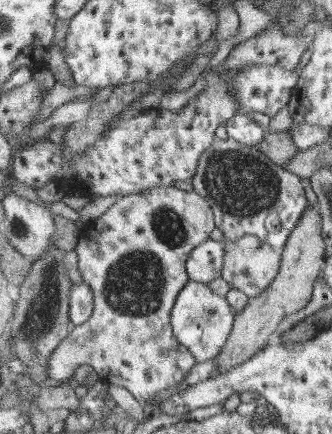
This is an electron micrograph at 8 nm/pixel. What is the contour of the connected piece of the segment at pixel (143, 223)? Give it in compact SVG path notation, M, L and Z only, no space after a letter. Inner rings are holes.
M158 186L153 189L147 189L147 191L141 191L133 193L133 195L127 195L125 197L119 197L116 202L96 221L94 221L91 229L85 229L79 243L74 251L78 254L78 270L85 283L89 284L94 290L94 313L87 320L87 322L72 327L71 333L63 342L57 346L57 349L51 354L49 359L49 365L47 365L47 378L51 383L62 383L65 380L73 377L75 371L81 367L81 365L90 364L90 366L105 378L105 384L112 383L113 385L121 385L126 388L139 402L145 399L150 399L152 396L157 395L159 391L163 389L169 389L169 387L182 386L185 377L189 375L190 371L196 365L195 356L191 353L191 349L187 345L183 345L183 342L179 341L179 338L175 337L175 328L171 324L171 314L175 310L176 301L178 300L179 293L190 282L190 274L187 271L188 260L191 253L199 245L205 243L211 237L213 229L215 229L215 214L214 209L211 207L210 202L206 200L200 193L197 193L195 189L191 191L183 191L174 186Z

